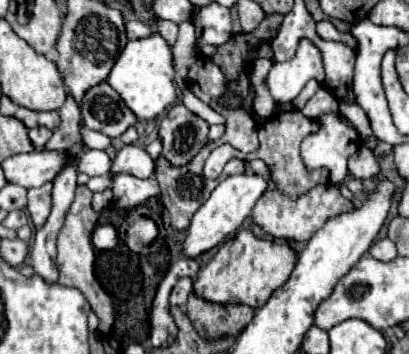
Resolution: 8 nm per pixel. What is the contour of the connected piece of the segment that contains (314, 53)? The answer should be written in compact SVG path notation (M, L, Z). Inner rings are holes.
M303 39L299 43L297 55L291 61L273 63L273 69L267 77L267 87L275 103L283 105L291 103L309 79L323 83L323 65L319 49L311 41Z

